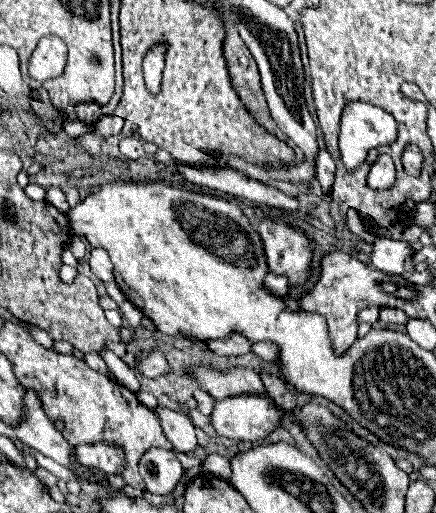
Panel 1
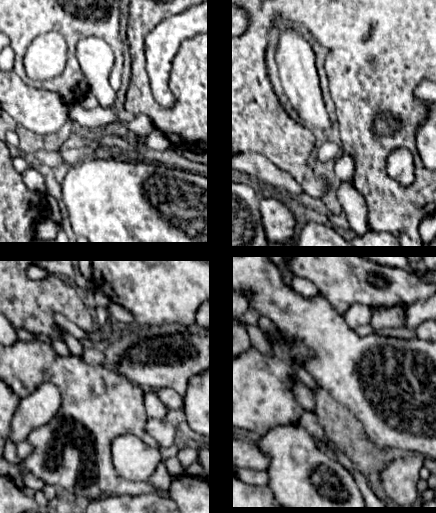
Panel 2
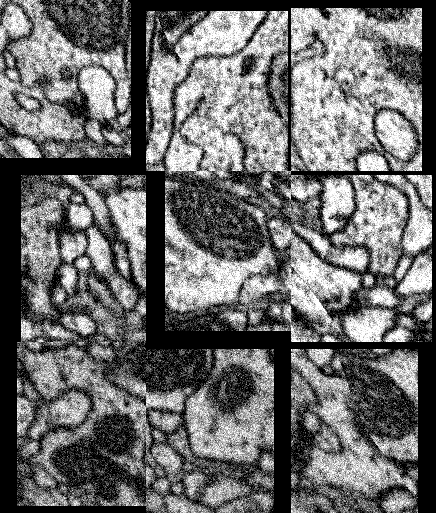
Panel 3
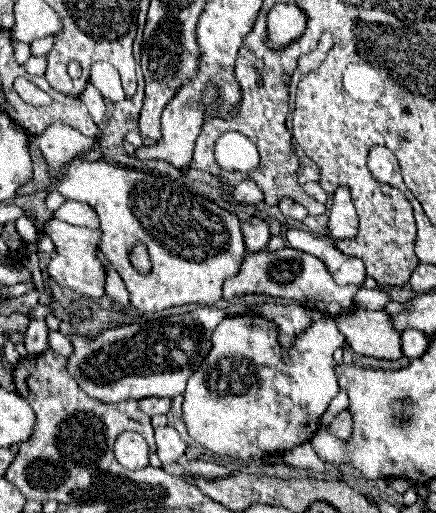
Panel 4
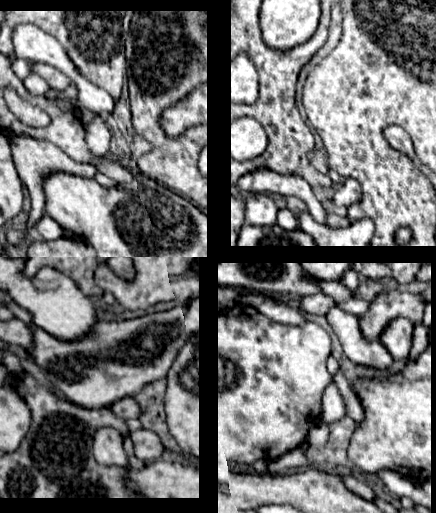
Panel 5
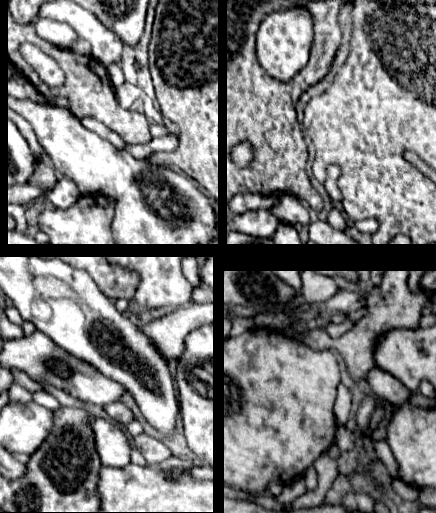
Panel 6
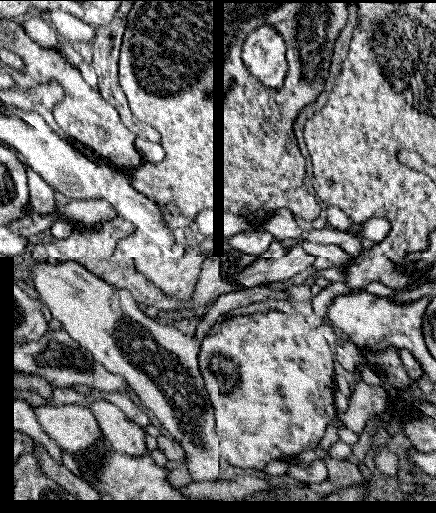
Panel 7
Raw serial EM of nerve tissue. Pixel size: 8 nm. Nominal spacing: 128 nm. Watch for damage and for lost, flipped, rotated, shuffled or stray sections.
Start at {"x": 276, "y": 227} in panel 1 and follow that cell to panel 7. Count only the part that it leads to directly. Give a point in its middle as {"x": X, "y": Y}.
{"x": 256, "y": 243}

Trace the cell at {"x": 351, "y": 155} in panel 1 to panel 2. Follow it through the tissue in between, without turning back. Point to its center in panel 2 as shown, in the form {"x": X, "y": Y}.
{"x": 385, "y": 124}

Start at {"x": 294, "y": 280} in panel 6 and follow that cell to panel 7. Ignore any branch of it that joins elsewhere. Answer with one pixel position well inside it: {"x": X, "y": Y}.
{"x": 275, "y": 256}

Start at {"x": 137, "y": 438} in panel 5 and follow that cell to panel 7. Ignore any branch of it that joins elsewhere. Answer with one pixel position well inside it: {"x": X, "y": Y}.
{"x": 173, "y": 450}

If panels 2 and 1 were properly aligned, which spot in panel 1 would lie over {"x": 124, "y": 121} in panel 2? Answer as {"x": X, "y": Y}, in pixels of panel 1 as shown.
{"x": 140, "y": 140}

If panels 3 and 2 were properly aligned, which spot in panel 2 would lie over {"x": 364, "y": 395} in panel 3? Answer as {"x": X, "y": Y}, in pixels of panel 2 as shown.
{"x": 403, "y": 391}

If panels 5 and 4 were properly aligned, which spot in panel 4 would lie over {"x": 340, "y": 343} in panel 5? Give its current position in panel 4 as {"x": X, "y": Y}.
{"x": 348, "y": 349}

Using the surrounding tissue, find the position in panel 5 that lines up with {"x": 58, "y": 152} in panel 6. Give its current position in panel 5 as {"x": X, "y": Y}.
{"x": 41, "y": 187}

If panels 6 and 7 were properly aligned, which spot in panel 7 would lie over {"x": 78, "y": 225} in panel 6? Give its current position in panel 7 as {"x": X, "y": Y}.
{"x": 76, "y": 253}

